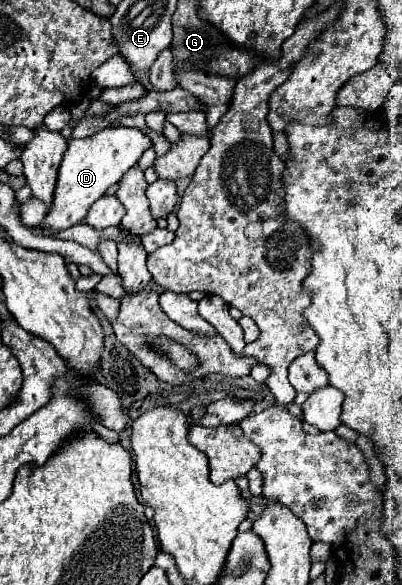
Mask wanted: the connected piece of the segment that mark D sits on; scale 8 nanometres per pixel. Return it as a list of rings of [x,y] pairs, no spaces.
[[[110,126],[106,130],[100,130],[98,134],[84,138],[84,140],[70,140],[68,150],[64,154],[64,160],[58,168],[56,188],[54,188],[54,200],[48,208],[46,220],[38,224],[36,228],[44,232],[62,232],[66,228],[72,228],[80,224],[90,206],[110,188],[114,186],[124,172],[128,172],[142,156],[146,148],[150,148],[152,142],[148,136],[144,136],[136,128],[122,128],[122,126]]]

